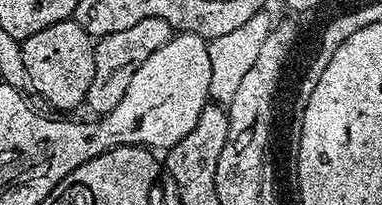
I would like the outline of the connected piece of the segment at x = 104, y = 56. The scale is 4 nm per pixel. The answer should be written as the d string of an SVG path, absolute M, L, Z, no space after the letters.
M143 18L143 22L135 22L135 26L130 26L127 30L115 30L115 34L107 34L100 37L94 43L95 50L95 78L91 82L91 90L87 97L88 107L93 107L97 114L104 114L111 111L123 98L123 90L127 90L127 85L131 82L131 77L135 75L135 70L159 50L168 40L174 39L175 29L163 18Z

